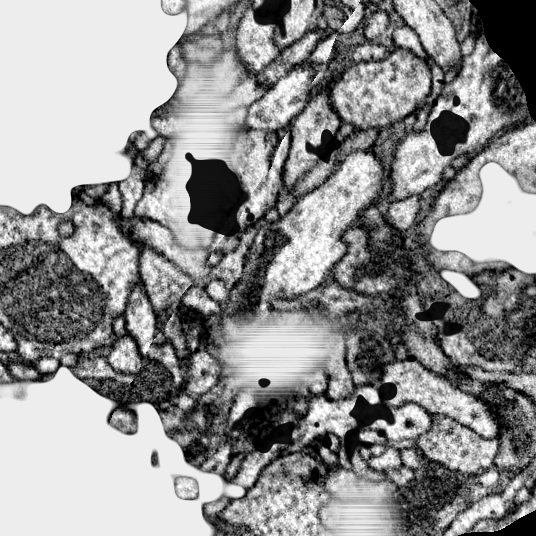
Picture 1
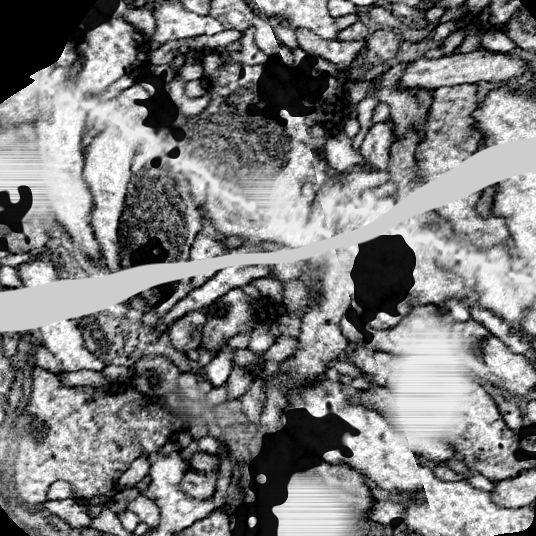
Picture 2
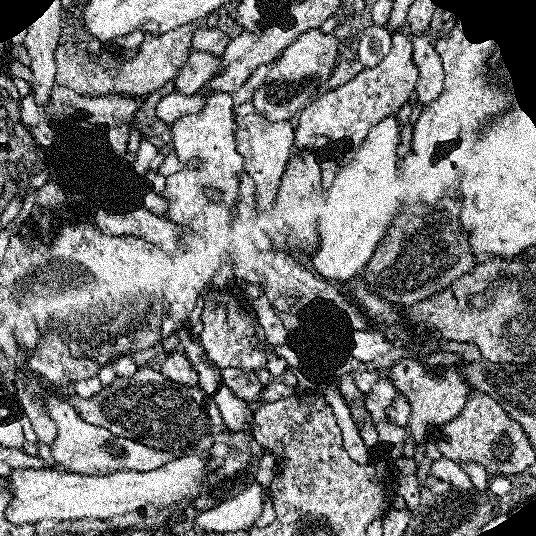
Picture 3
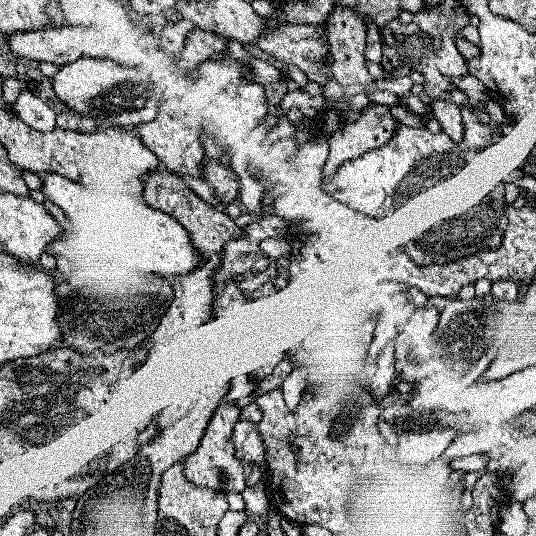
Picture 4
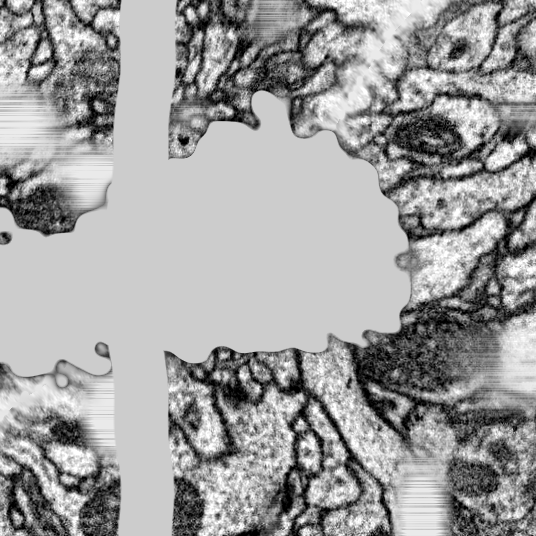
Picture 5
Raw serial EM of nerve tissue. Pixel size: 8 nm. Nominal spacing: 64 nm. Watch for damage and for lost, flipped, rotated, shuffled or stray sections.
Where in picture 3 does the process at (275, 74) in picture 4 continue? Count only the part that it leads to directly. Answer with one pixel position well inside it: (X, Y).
(170, 108)

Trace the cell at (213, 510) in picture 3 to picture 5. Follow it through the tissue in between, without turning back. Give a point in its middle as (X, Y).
(72, 459)

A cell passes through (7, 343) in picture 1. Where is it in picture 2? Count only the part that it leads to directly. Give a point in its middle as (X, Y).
(188, 107)

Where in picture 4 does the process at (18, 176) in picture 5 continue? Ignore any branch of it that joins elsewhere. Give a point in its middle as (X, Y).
(447, 116)

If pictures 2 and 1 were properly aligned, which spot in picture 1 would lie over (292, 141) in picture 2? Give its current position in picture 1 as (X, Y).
(42, 239)

